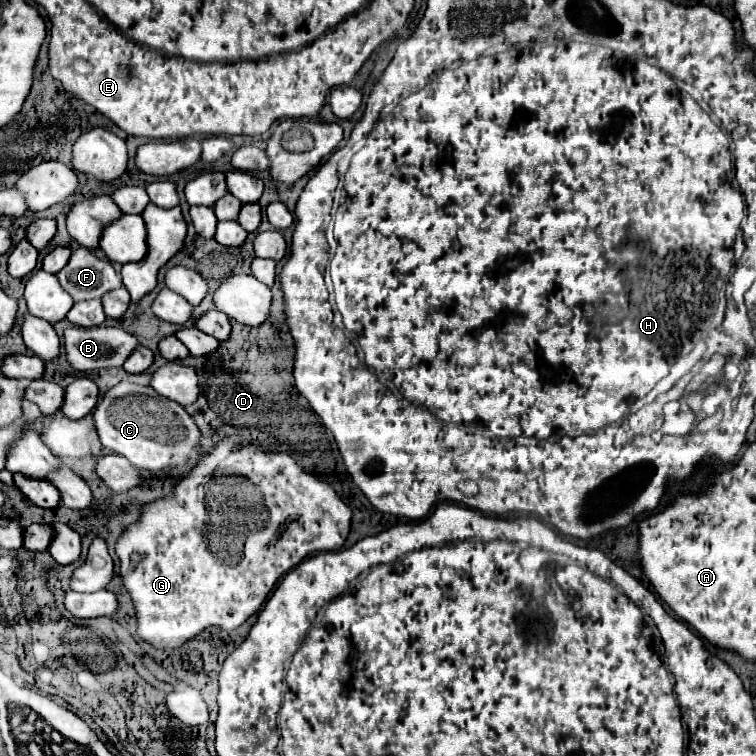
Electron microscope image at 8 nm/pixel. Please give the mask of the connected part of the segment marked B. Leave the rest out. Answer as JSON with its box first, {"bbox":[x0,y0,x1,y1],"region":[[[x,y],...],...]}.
{"bbox":[65,326,139,370],"region":[[[71,326],[65,330],[65,350],[67,350],[67,360],[75,370],[99,370],[99,368],[113,368],[113,366],[123,366],[125,360],[137,350],[139,340],[123,330],[123,328],[81,328],[81,326]]]}

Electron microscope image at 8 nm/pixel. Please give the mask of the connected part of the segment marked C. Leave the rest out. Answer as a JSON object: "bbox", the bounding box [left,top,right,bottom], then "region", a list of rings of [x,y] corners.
{"bbox":[93,382,201,472],"region":[[[119,382],[117,386],[113,386],[101,396],[93,412],[93,418],[95,418],[101,444],[109,448],[111,452],[125,456],[137,468],[143,468],[149,472],[161,472],[165,468],[183,466],[187,462],[195,462],[201,458],[201,430],[197,428],[195,420],[177,402],[157,396],[157,392],[153,392],[151,386]]]}

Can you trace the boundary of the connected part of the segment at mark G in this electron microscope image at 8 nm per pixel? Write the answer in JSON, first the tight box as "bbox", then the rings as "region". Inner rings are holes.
{"bbox":[115,436,351,648],"region":[[[233,436],[233,438],[223,438],[217,442],[217,446],[203,456],[203,460],[175,486],[175,492],[171,498],[157,500],[141,510],[141,522],[133,524],[127,528],[127,532],[119,538],[115,552],[121,560],[121,578],[125,588],[131,592],[135,610],[137,610],[137,620],[139,620],[139,636],[147,640],[149,644],[157,648],[177,648],[183,642],[203,634],[203,630],[211,626],[219,626],[223,630],[233,630],[241,626],[251,614],[255,614],[261,604],[267,600],[267,594],[271,592],[273,584],[287,574],[291,568],[295,568],[301,560],[305,560],[309,554],[317,550],[339,550],[349,534],[351,528],[351,508],[335,494],[335,490],[327,484],[317,480],[315,476],[307,474],[291,456],[287,454],[273,454],[273,452],[263,452],[259,448],[241,448],[243,440]]]}

